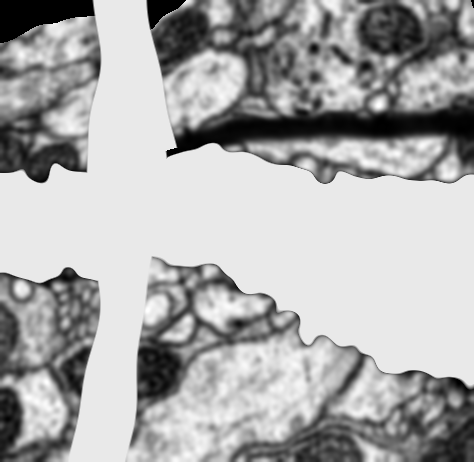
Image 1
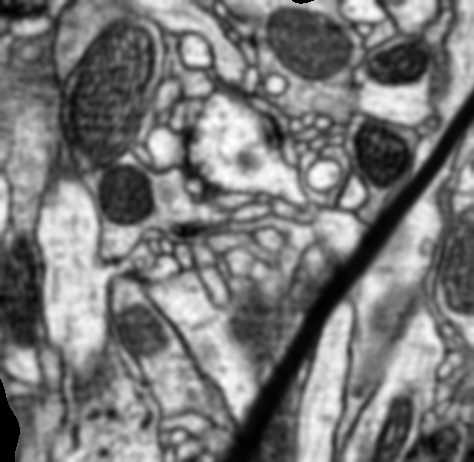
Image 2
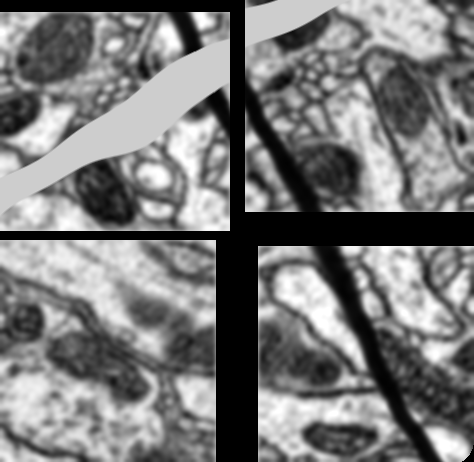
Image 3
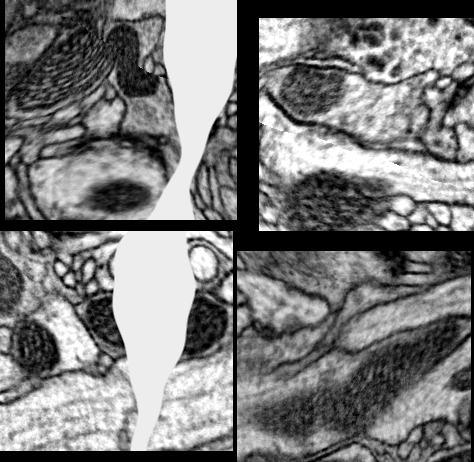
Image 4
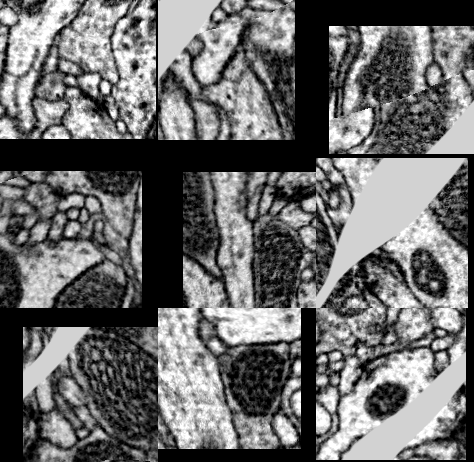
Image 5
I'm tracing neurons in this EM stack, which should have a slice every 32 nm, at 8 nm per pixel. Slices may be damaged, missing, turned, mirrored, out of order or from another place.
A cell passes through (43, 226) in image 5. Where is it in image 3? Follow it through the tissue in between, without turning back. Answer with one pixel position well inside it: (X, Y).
(317, 117)

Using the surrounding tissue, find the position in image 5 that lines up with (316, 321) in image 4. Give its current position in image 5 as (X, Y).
(194, 71)

